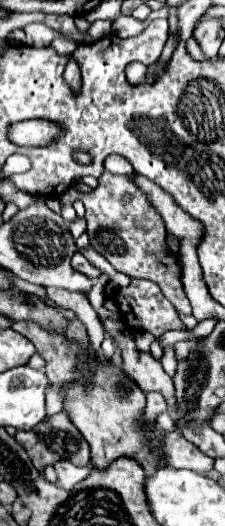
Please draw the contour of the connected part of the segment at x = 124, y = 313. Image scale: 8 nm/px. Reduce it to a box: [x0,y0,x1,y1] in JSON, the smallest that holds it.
[116,280,182,338]

